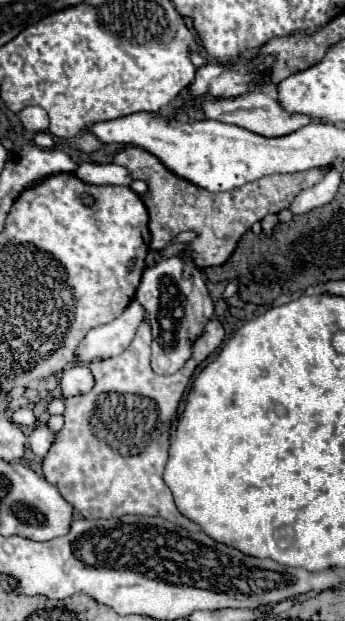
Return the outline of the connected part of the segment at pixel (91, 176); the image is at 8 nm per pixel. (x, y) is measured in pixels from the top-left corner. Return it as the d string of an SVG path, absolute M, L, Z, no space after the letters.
M77 162L75 176L87 184L123 184L131 186L133 178L123 166L117 164L93 164L93 162Z

